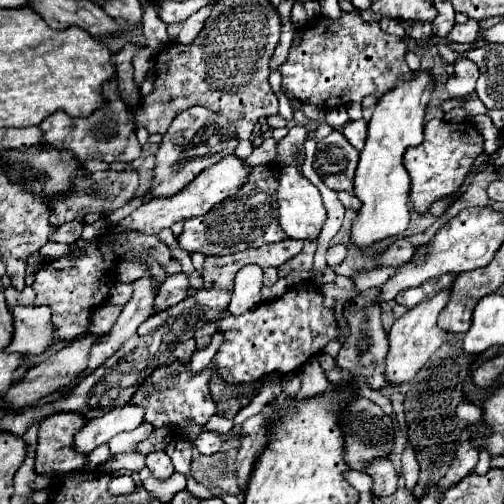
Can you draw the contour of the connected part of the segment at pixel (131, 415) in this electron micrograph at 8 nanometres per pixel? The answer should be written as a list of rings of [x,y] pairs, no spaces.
[[[126,404],[124,408],[112,408],[112,412],[96,420],[88,420],[86,428],[82,428],[74,436],[76,450],[90,454],[94,448],[98,448],[100,444],[106,444],[118,432],[134,430],[136,426],[142,424],[142,420],[144,420],[144,408],[138,404]]]

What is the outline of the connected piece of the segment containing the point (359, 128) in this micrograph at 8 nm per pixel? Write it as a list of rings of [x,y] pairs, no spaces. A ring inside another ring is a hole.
[[[356,120],[356,122],[348,122],[342,130],[342,134],[346,136],[346,140],[356,148],[362,150],[364,142],[366,142],[366,122],[364,120]]]

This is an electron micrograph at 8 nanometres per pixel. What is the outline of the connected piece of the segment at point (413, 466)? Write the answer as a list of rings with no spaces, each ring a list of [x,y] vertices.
[[[406,444],[402,452],[402,478],[404,478],[404,488],[412,491],[419,480],[420,466],[416,460],[416,452],[410,444]]]

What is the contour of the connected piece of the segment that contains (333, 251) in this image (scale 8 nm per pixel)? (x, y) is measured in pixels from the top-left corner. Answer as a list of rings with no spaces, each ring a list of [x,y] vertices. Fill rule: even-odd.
[[[336,244],[336,246],[332,246],[332,248],[328,250],[328,254],[326,254],[328,266],[340,264],[340,262],[346,258],[346,254],[348,254],[348,246],[346,246],[346,244]]]

